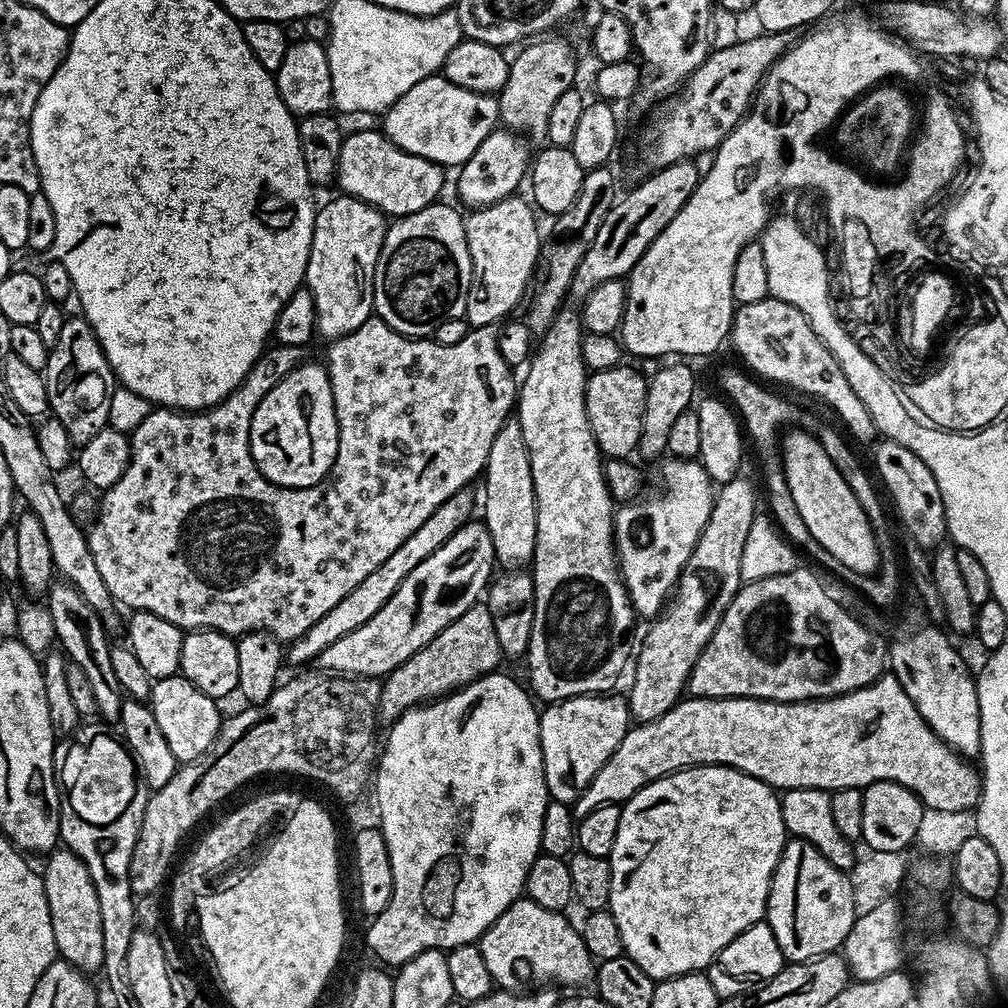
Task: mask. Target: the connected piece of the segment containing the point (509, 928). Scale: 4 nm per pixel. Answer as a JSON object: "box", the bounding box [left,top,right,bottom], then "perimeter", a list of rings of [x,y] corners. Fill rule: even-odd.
{"box":[479,898,594,992],"perimeter":[[[521,898],[513,902],[494,923],[481,934],[479,946],[482,958],[492,975],[492,983],[497,989],[506,992],[531,992],[548,985],[584,984],[593,979],[594,961],[590,950],[586,950],[586,942],[580,936],[579,927],[568,921],[569,917],[562,912],[546,910],[546,906],[538,906],[538,902]]]}

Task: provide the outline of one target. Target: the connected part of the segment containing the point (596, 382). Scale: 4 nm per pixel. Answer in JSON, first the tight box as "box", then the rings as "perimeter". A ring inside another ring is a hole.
{"box":[586,366,648,458],"perimeter":[[[617,366],[607,368],[601,372],[591,373],[588,377],[588,389],[586,390],[586,414],[592,427],[592,433],[601,453],[608,458],[628,458],[636,451],[638,434],[642,434],[642,414],[646,406],[646,390],[648,380],[640,377],[632,368]]]}

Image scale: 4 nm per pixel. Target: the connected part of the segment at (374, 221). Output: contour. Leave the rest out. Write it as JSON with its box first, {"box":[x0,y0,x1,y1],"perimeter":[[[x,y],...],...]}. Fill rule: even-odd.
{"box":[304,194,386,342],"perimeter":[[[343,194],[337,195],[337,200],[332,200],[329,202],[325,208],[321,207],[319,211],[316,213],[316,221],[314,222],[314,234],[312,235],[312,245],[310,246],[310,254],[308,255],[308,265],[306,266],[306,274],[304,275],[304,284],[310,290],[310,294],[314,298],[314,302],[316,303],[316,330],[317,333],[322,337],[325,336],[325,341],[331,342],[337,340],[339,336],[345,336],[346,334],[350,334],[354,330],[358,330],[358,326],[362,326],[362,322],[366,322],[367,320],[373,319],[374,309],[372,307],[372,303],[374,302],[374,270],[376,269],[376,263],[378,262],[378,254],[382,250],[382,242],[384,241],[384,230],[386,227],[386,217],[383,212],[380,211],[379,208],[376,208],[372,204],[367,204],[364,200],[359,200],[358,198],[354,198],[353,196],[345,196]]]}

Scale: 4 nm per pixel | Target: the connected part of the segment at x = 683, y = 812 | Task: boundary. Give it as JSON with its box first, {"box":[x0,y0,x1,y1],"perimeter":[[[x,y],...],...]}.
{"box":[607,764,786,982],"perimeter":[[[706,764],[694,768],[684,768],[681,772],[671,772],[668,776],[650,782],[640,788],[629,800],[625,800],[620,809],[618,838],[614,838],[614,850],[610,857],[612,881],[607,911],[611,912],[618,930],[622,933],[624,955],[629,956],[650,978],[657,982],[681,976],[687,972],[707,969],[717,954],[728,945],[742,930],[752,924],[761,923],[768,910],[768,891],[772,885],[772,875],[776,873],[776,864],[786,843],[786,833],[782,822],[780,796],[758,778],[748,776],[736,768],[723,768],[720,764]]]}

